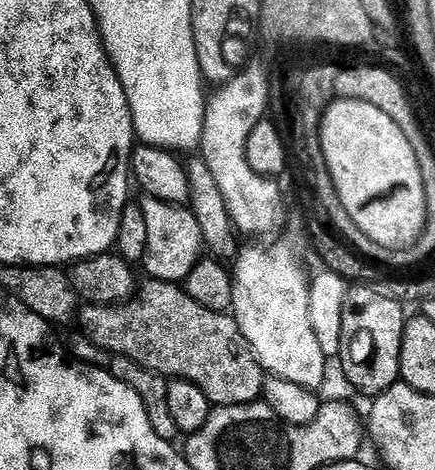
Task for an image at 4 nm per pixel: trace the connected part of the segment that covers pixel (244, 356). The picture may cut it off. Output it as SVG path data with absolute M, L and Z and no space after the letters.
M151 279L144 287L142 284L137 297L126 303L114 303L108 307L96 303L84 306L78 312L77 323L83 326L88 341L93 346L108 351L108 356L129 357L137 361L137 365L156 371L164 377L193 381L193 385L197 385L197 389L201 389L215 407L236 407L242 403L254 403L263 394L263 366L251 352L251 346L245 341L234 315L197 305L197 301L193 301L193 297L189 297L189 293L183 290L180 284Z

